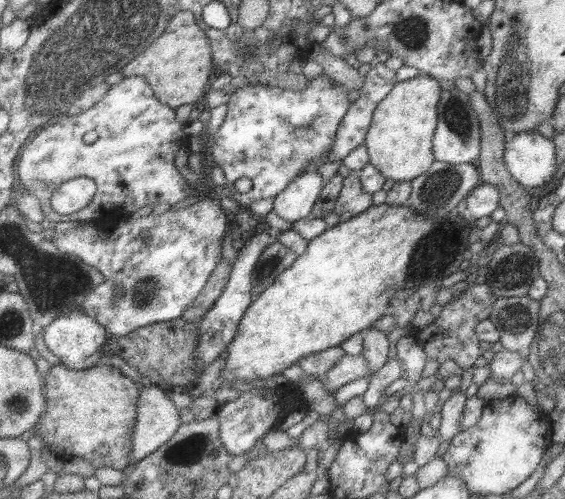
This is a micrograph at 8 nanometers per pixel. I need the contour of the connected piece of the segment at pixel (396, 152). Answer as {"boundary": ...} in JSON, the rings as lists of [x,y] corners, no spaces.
{"boundary":[[[429,76],[399,81],[390,93],[373,110],[371,125],[365,134],[369,164],[373,165],[384,179],[410,181],[427,171],[434,162],[432,137],[437,125],[437,102],[440,95],[439,83]]]}

